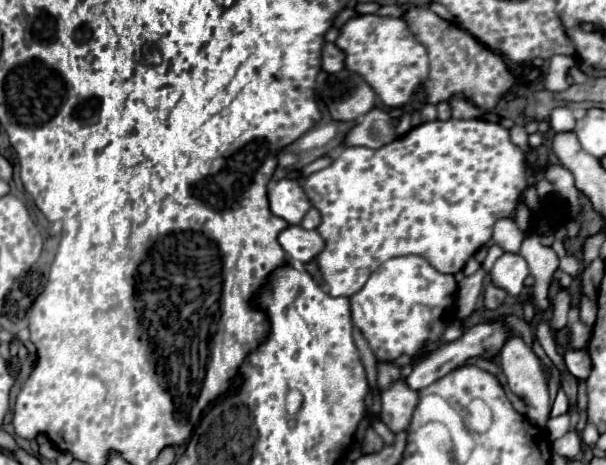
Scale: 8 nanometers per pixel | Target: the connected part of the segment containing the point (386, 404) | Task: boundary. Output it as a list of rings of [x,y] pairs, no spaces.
[[[398,379],[388,389],[382,391],[380,419],[390,427],[392,433],[400,433],[408,429],[416,405],[418,393],[408,387],[406,379]]]

